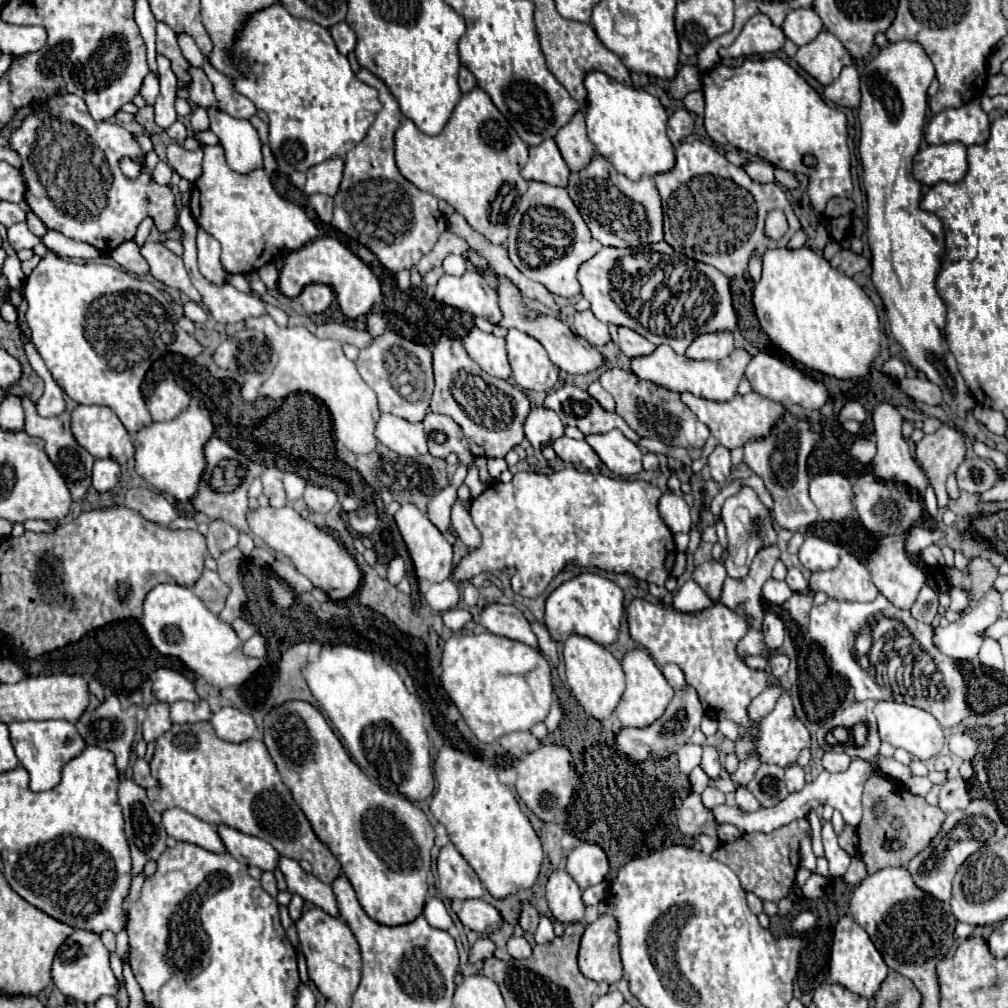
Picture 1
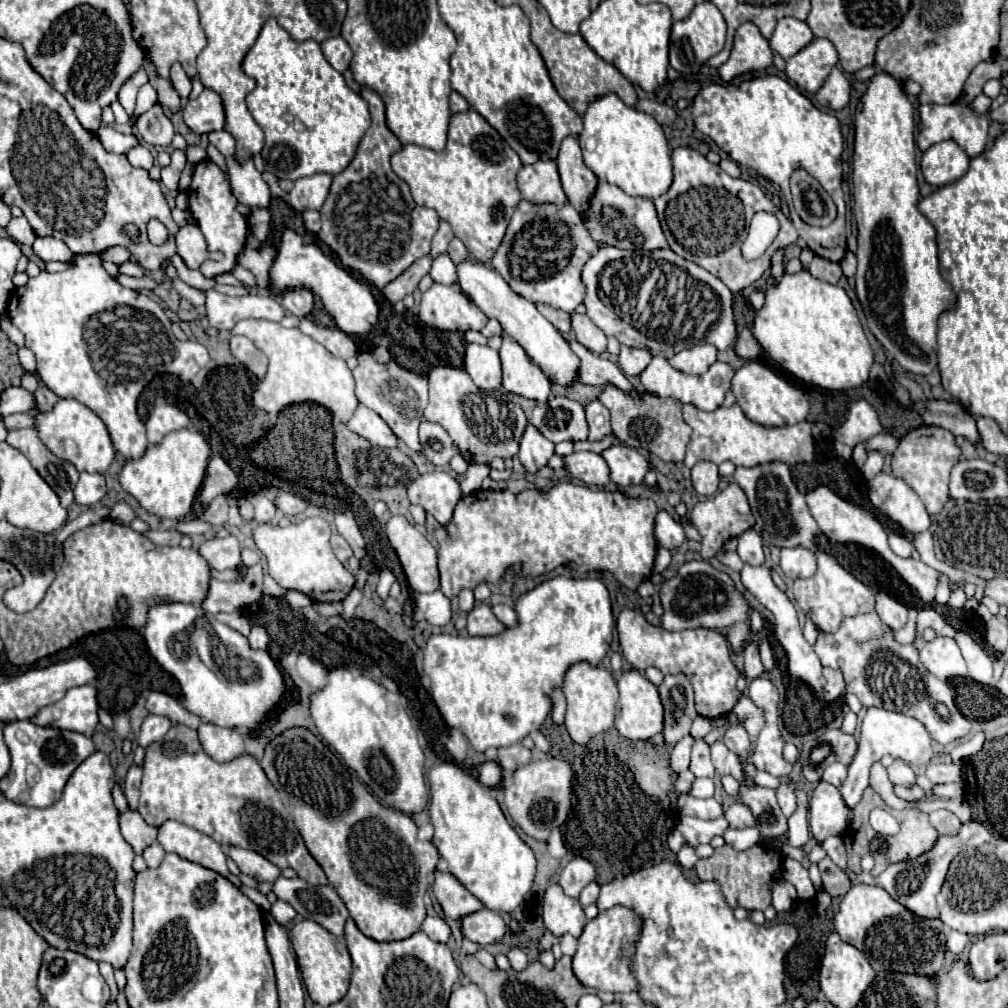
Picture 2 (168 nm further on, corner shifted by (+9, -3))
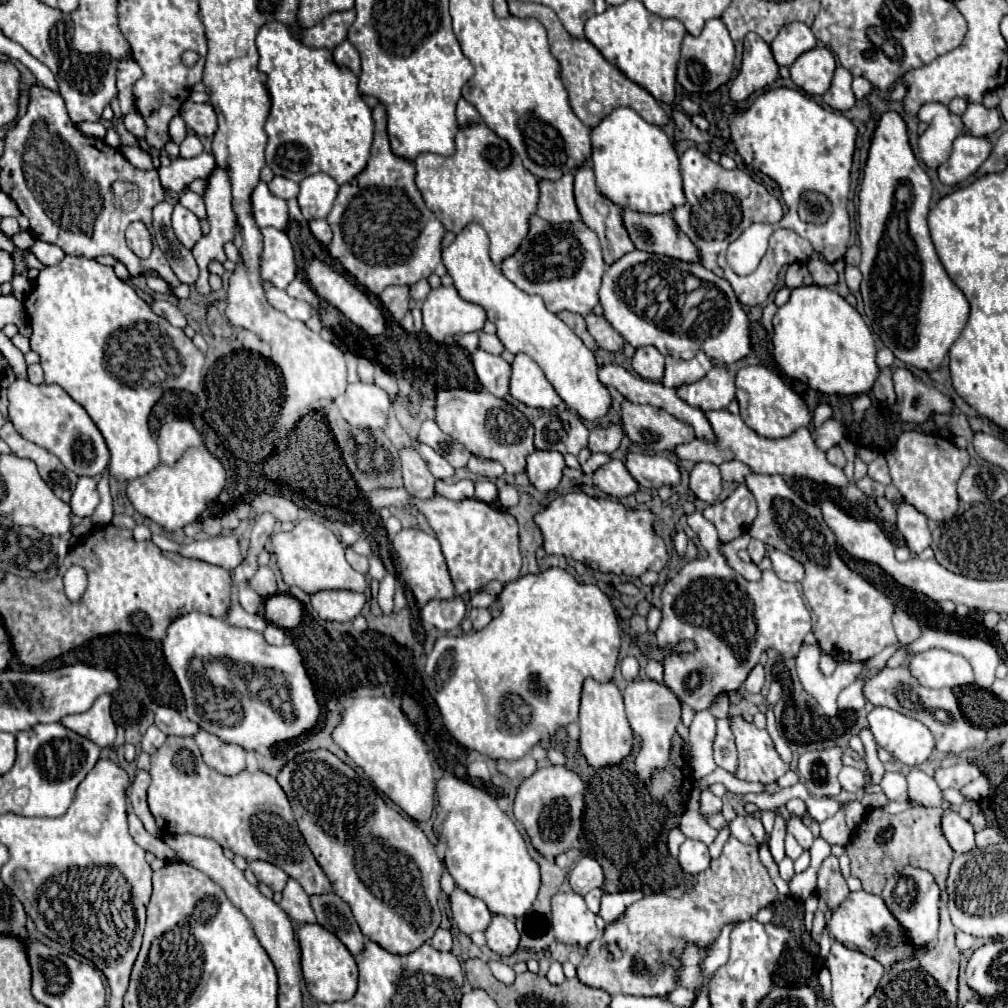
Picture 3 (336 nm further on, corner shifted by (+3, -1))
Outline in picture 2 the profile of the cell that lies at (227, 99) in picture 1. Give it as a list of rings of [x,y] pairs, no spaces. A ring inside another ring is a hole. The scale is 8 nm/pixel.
[[[204,89],[198,99],[190,99],[182,109],[186,125],[194,133],[220,131],[226,125],[226,113],[222,97],[216,91]]]

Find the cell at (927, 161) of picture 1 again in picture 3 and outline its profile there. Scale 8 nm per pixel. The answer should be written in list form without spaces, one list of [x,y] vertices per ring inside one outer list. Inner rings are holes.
[[[960,135],[952,145],[952,155],[938,167],[938,179],[944,185],[958,185],[972,177],[978,167],[990,157],[992,141],[986,137]]]

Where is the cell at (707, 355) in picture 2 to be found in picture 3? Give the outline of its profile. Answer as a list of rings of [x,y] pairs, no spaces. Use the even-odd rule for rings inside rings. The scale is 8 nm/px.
[[[698,353],[690,361],[676,359],[676,357],[668,355],[666,357],[666,373],[664,373],[662,383],[676,389],[680,385],[694,383],[694,381],[702,379],[710,369],[712,369],[712,361],[704,353]]]

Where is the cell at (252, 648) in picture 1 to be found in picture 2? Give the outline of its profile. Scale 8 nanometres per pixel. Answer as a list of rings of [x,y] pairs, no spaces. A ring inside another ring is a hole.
[[[252,627],[252,633],[248,635],[248,643],[252,649],[266,649],[268,641],[270,641],[270,637],[262,627]]]

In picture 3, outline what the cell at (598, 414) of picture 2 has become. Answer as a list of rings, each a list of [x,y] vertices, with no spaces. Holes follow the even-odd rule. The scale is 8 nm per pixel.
[[[608,425],[598,427],[590,433],[588,449],[590,453],[614,453],[622,441],[622,427],[620,425]]]

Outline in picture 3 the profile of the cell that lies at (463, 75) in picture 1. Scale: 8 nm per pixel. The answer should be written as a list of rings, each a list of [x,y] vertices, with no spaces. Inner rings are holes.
[[[466,99],[458,101],[458,109],[456,109],[456,117],[458,117],[458,125],[460,127],[468,127],[474,123],[480,123],[480,113],[476,111],[474,105],[470,105]]]

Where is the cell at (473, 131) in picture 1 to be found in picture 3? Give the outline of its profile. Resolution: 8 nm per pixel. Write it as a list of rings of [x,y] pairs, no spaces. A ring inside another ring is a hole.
[[[484,123],[458,129],[456,153],[442,157],[434,153],[418,155],[416,185],[428,209],[440,219],[446,231],[460,233],[468,223],[478,223],[490,237],[490,259],[500,265],[520,247],[528,235],[530,217],[538,205],[538,179],[528,173],[518,153]]]

